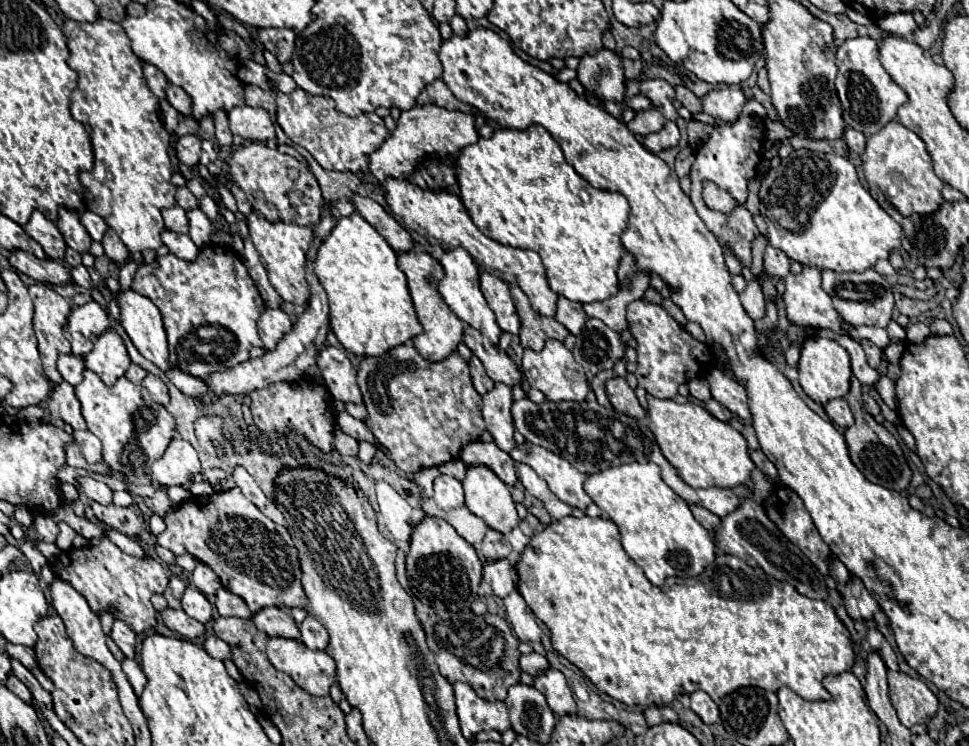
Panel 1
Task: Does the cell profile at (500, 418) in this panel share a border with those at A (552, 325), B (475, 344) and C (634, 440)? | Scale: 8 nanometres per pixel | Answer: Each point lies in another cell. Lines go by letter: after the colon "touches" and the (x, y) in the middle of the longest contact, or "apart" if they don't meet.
A: apart
B: touches (504, 383)
C: touches (512, 416)

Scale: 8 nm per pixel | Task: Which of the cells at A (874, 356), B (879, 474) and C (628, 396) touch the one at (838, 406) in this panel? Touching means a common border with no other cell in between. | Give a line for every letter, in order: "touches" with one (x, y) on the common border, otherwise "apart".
A: apart
B: touches (851, 412)
C: apart

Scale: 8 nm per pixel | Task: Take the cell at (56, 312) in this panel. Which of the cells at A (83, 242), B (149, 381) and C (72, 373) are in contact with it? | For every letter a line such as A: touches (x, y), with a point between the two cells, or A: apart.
A: apart
B: apart
C: touches (56, 364)

